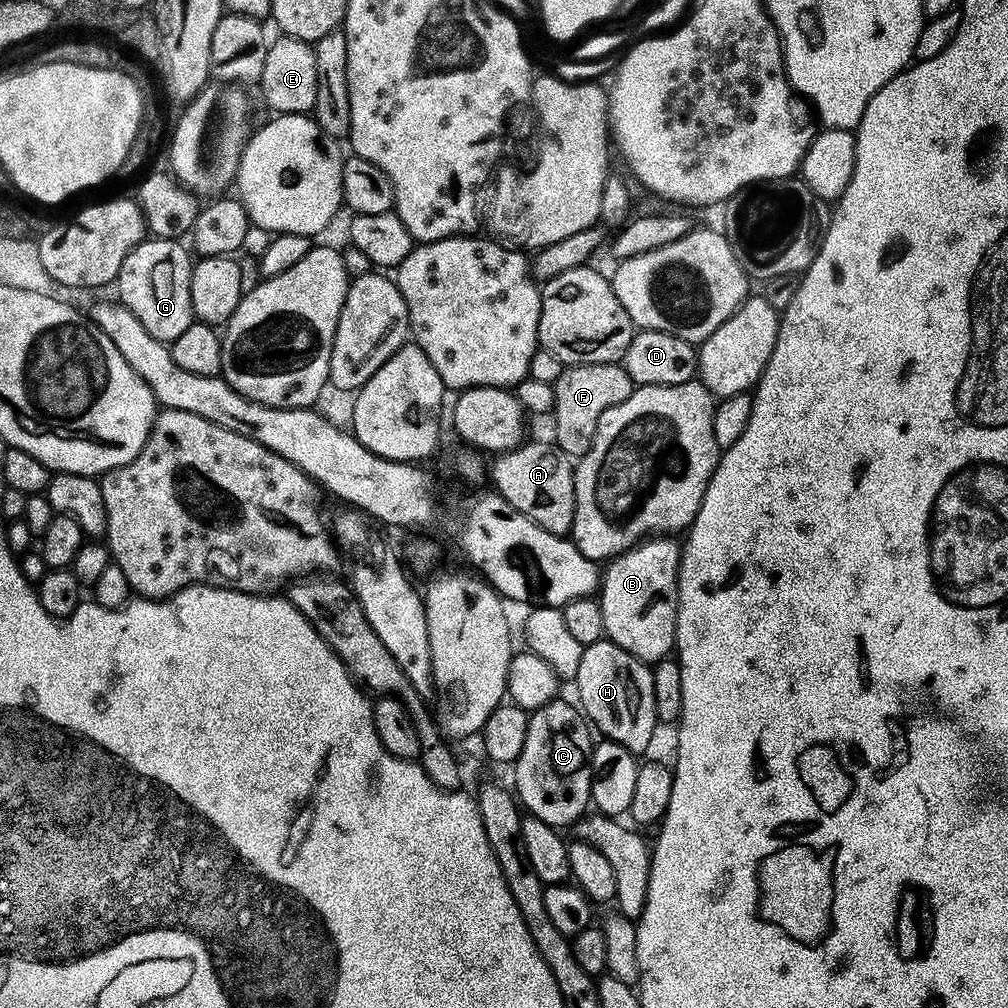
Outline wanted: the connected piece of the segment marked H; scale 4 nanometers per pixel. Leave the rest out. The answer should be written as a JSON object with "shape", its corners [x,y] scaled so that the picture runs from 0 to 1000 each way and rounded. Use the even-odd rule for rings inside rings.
{"shape":[[[600,633],[578,640],[569,681],[575,689],[573,698],[578,709],[592,727],[596,726],[594,729],[598,733],[613,736],[629,748],[636,748],[646,740],[653,715],[649,700],[649,673],[644,660]]]}

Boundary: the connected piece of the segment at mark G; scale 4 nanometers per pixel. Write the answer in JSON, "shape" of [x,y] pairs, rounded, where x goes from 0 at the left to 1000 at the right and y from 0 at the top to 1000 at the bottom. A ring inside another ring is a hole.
{"shape":[[[144,236],[137,245],[129,248],[129,252],[125,252],[125,260],[121,260],[119,273],[113,279],[113,286],[119,289],[118,301],[124,302],[133,315],[153,331],[153,335],[164,339],[177,335],[177,331],[192,319],[188,300],[192,258],[188,247],[184,246],[175,236]]]}

